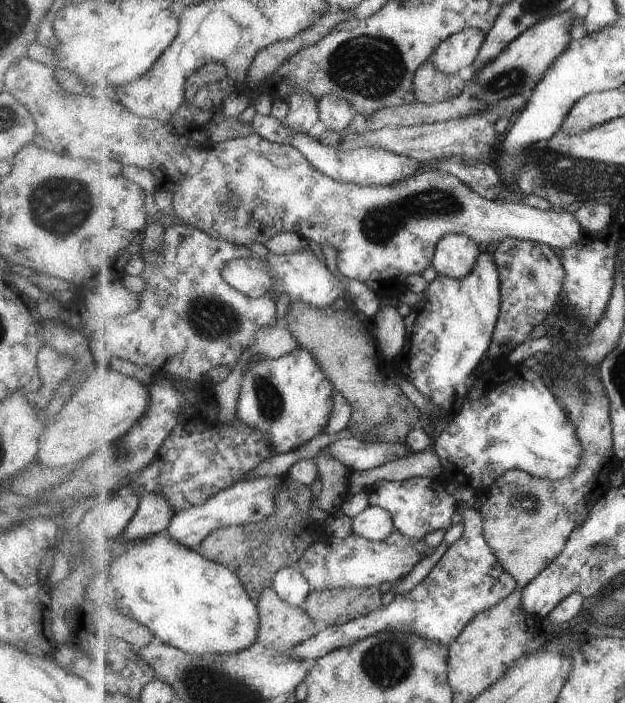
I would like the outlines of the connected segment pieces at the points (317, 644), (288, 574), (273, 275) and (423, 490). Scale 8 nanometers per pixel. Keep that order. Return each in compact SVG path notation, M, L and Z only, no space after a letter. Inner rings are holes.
M467 506L462 521L465 523L465 532L450 545L449 550L414 589L395 596L388 605L368 615L358 616L347 624L321 627L317 636L292 649L292 657L313 666L315 661L335 649L351 646L368 636L388 630L415 631L425 638L450 646L481 611L498 605L518 585L487 542L481 512Z
M297 565L282 568L275 575L273 588L283 600L298 607L305 606L312 591L310 582Z
M301 251L291 254L268 254L267 257L240 257L229 261L222 270L223 278L239 292L259 298L266 294L273 293L276 298L281 294L289 295L289 302L305 301L320 307L326 307L339 296L348 293L346 286L329 270L324 262L321 262L315 253Z
M411 477L402 481L377 482L377 490L369 490L371 504L385 507L393 517L396 530L411 538L424 539L430 532L451 528L451 520L457 510L457 502L447 490L445 484L437 478Z

